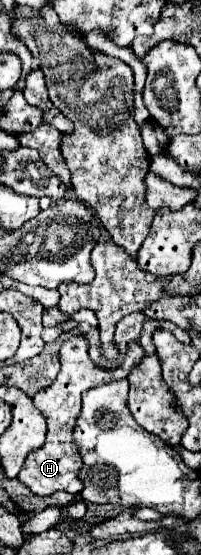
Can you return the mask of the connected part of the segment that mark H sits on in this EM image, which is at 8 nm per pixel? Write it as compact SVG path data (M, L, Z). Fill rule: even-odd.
M76 334L70 336L62 348L60 348L60 372L56 376L56 380L40 390L40 394L36 394L32 398L34 406L40 410L40 414L46 418L48 424L48 434L46 434L46 442L42 448L34 450L32 454L28 454L18 480L22 484L26 484L34 494L38 496L50 496L58 490L66 490L72 494L78 494L82 490L82 482L78 478L78 472L82 468L82 460L80 454L76 450L76 444L72 442L72 430L74 430L74 420L80 414L80 396L84 390L92 388L92 386L100 386L102 382L116 382L120 378L126 378L132 368L136 366L136 362L144 358L144 350L140 348L140 344L132 344L122 366L114 368L114 370L104 370L98 368L96 364L92 364L90 356L88 356L88 338L84 338L84 334Z

